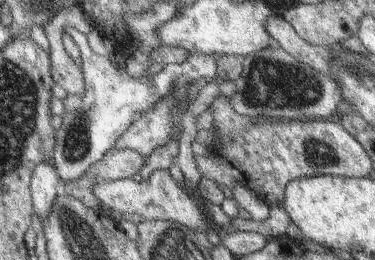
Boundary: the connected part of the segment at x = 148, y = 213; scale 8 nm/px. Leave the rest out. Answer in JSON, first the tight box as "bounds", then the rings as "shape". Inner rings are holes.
{"bounds":[91,169,210,234],"shape":[[[157,169],[150,174],[148,181],[135,181],[133,178],[115,181],[98,181],[91,188],[105,211],[116,210],[120,214],[139,214],[144,221],[168,221],[178,223],[190,230],[200,229],[205,234],[205,226],[210,221],[198,208],[198,200],[184,188],[177,188],[168,174],[168,170]]]}

